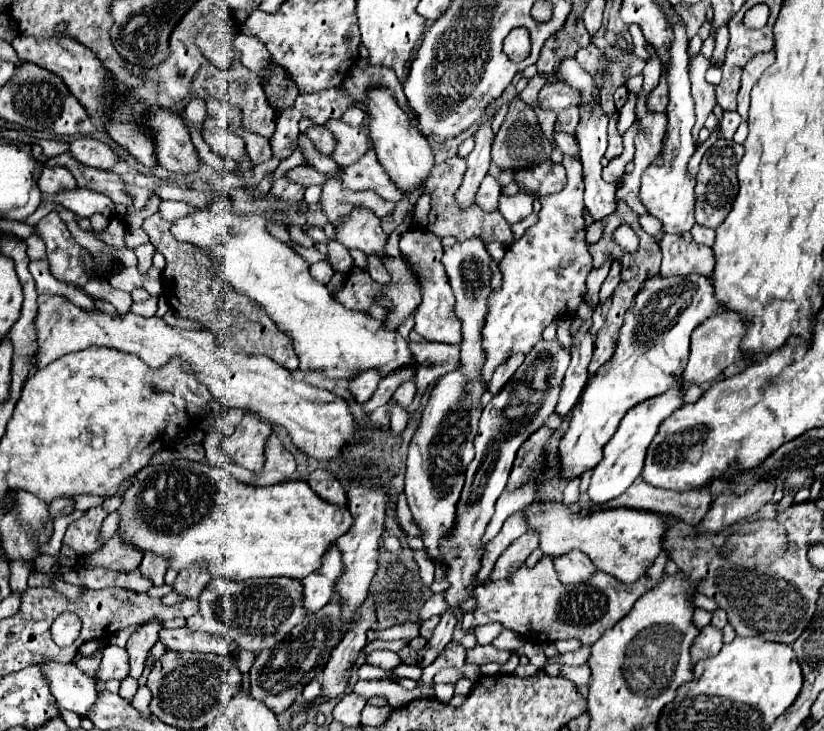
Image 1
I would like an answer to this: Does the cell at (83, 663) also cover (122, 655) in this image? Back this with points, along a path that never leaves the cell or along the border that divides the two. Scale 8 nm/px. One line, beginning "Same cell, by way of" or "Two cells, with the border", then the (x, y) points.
Two cells, with the border (100, 683), (99, 667), (102, 659), (102, 647)

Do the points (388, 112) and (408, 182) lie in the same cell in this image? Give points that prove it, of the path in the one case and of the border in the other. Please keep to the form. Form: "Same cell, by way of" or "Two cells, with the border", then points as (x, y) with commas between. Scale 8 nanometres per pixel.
Same cell, by way of (401, 152)

